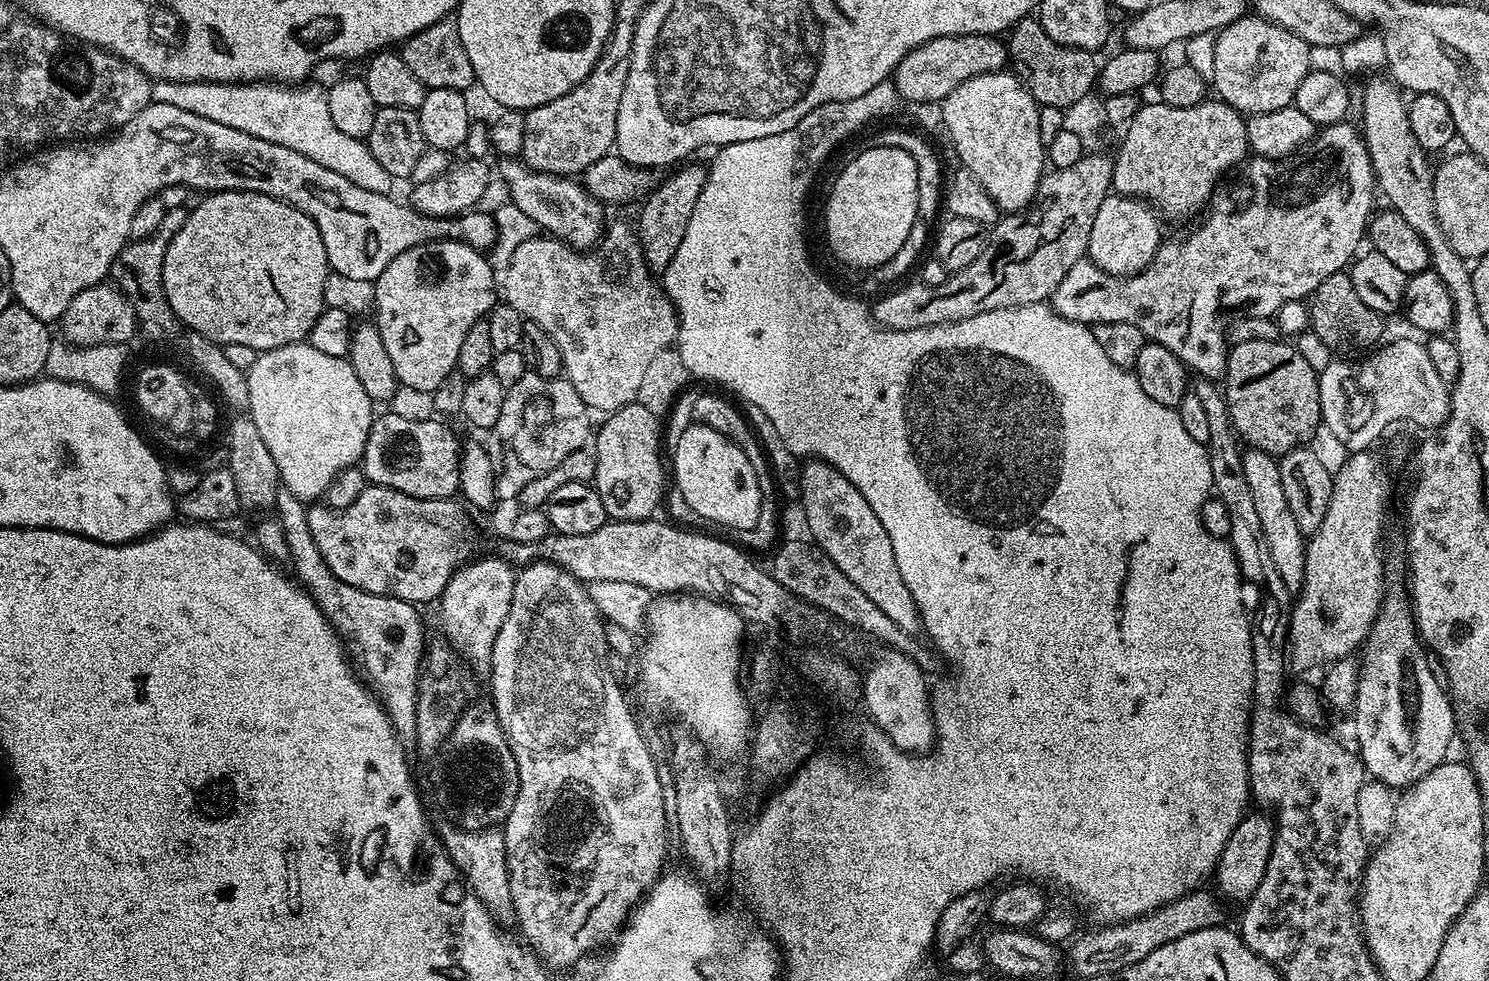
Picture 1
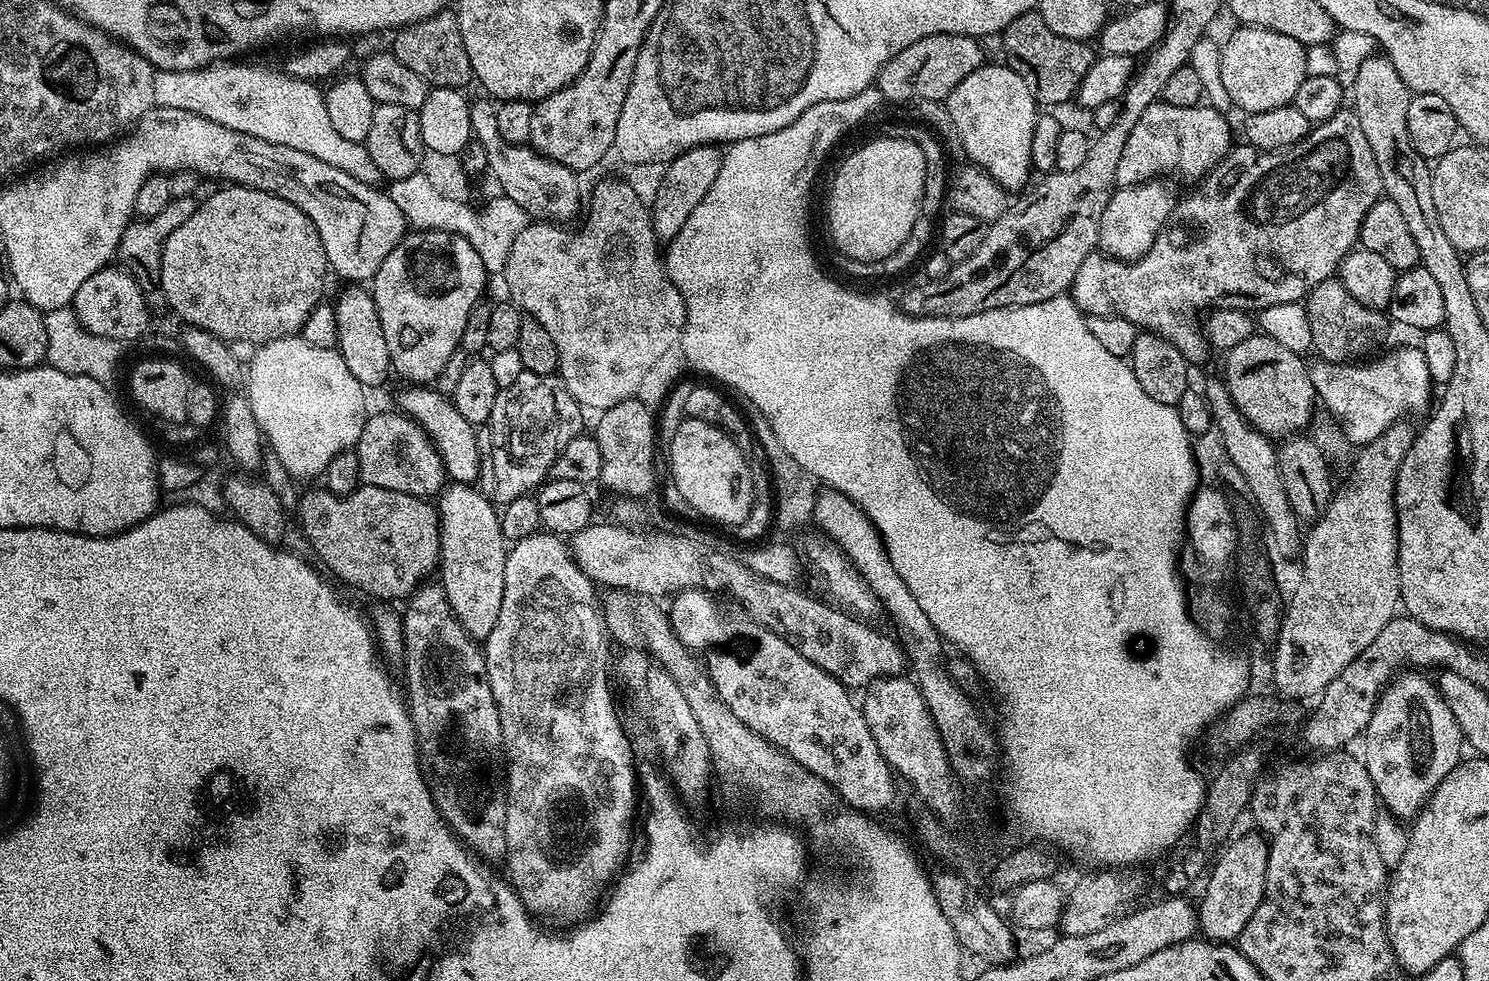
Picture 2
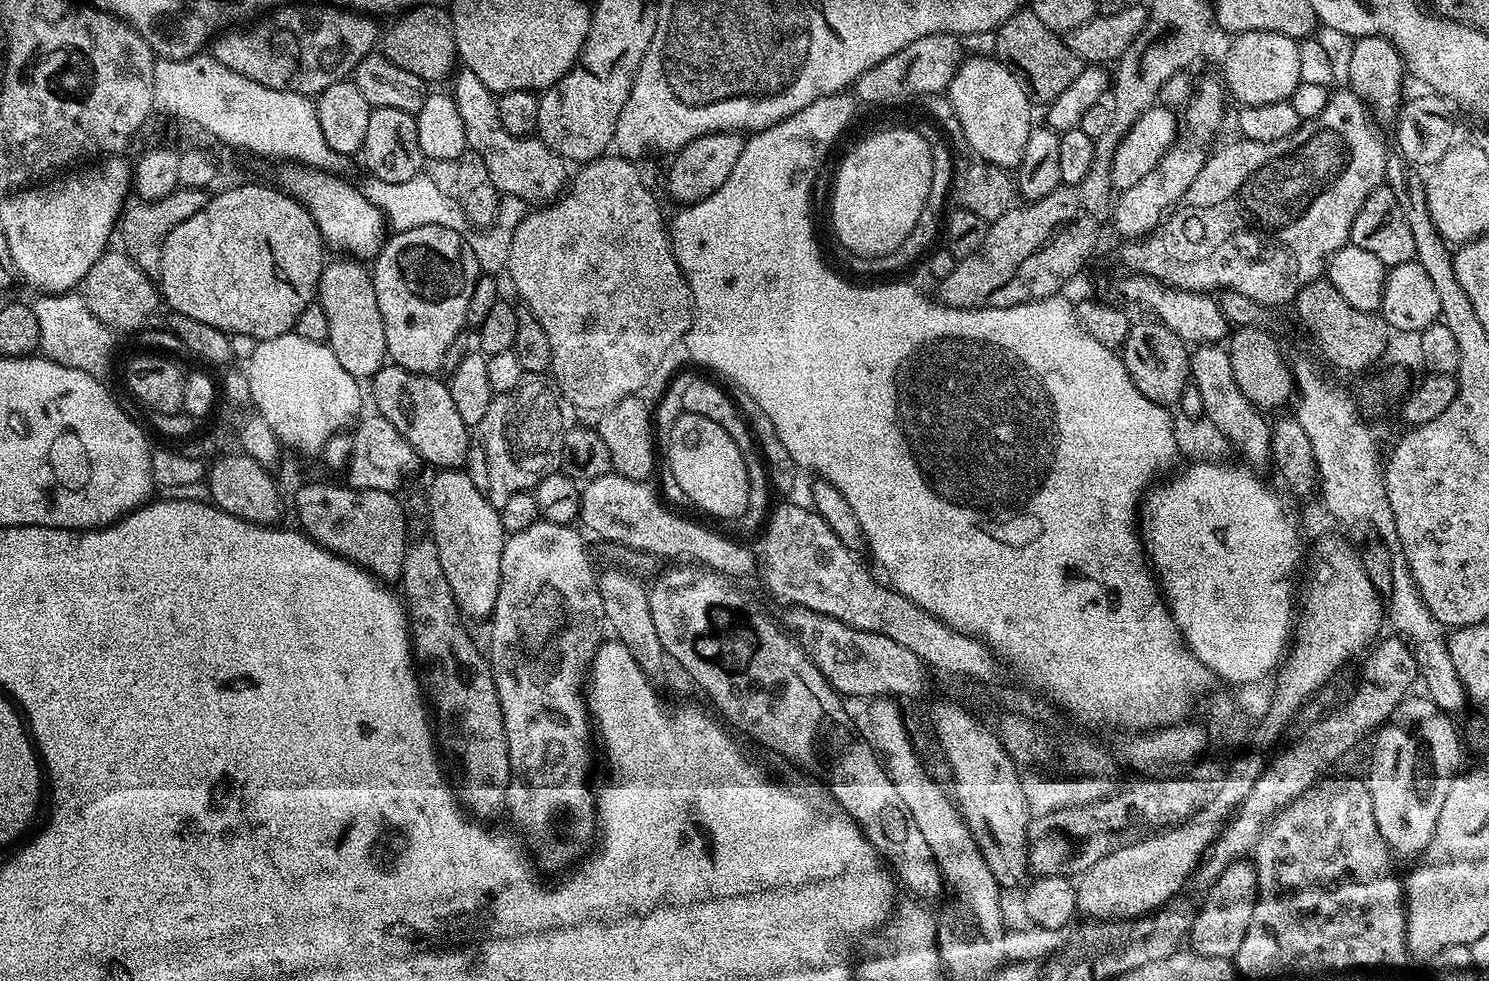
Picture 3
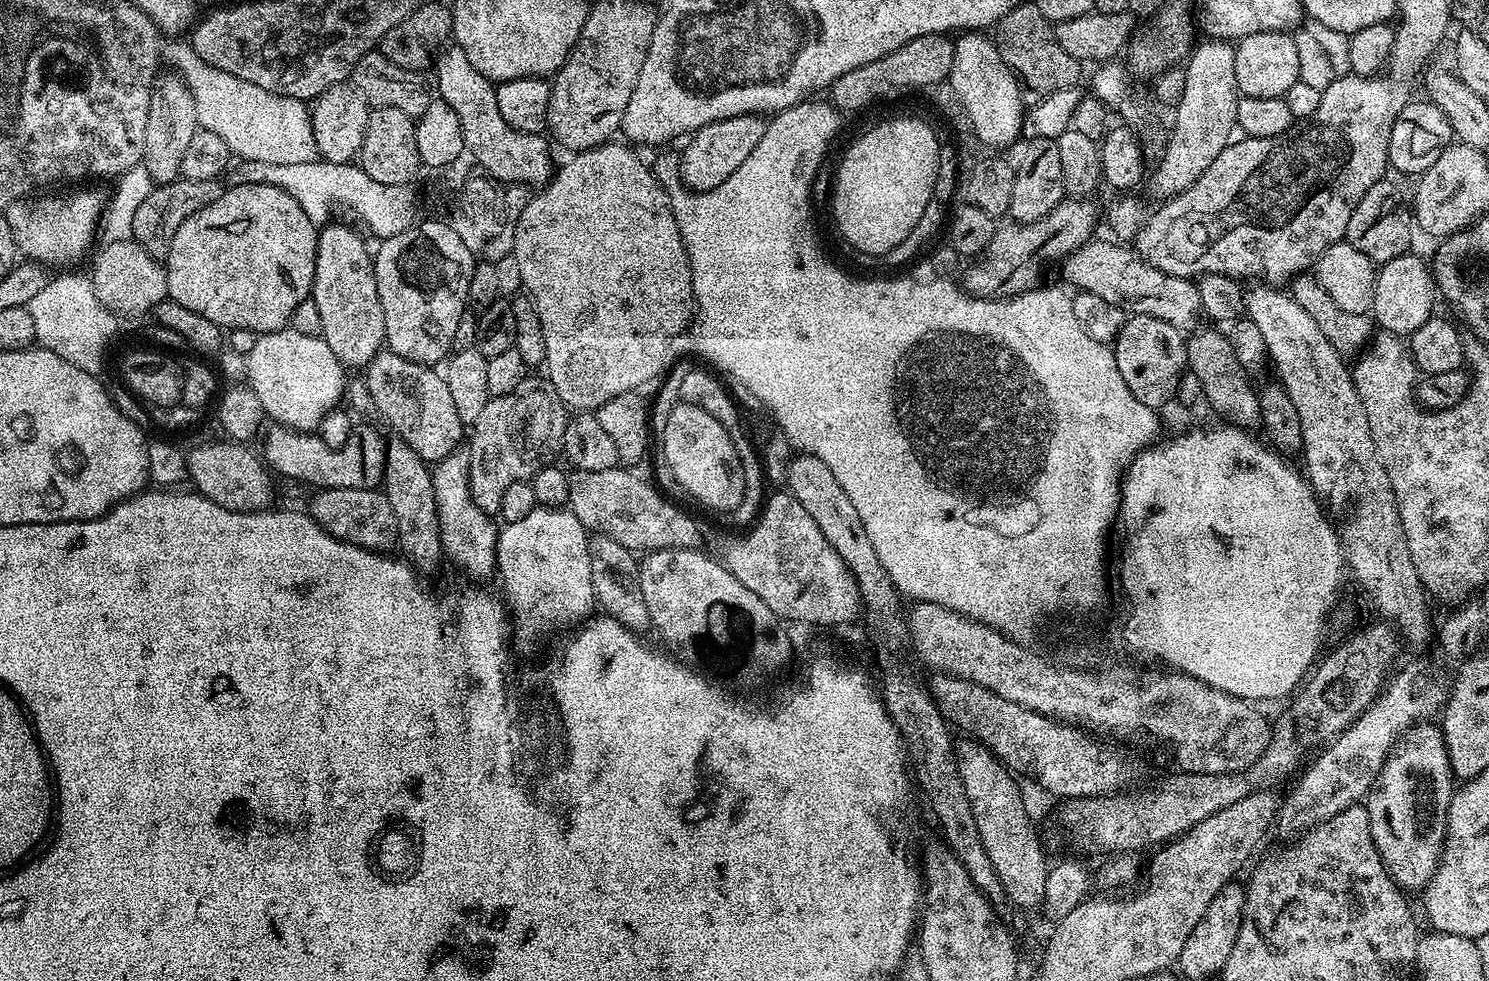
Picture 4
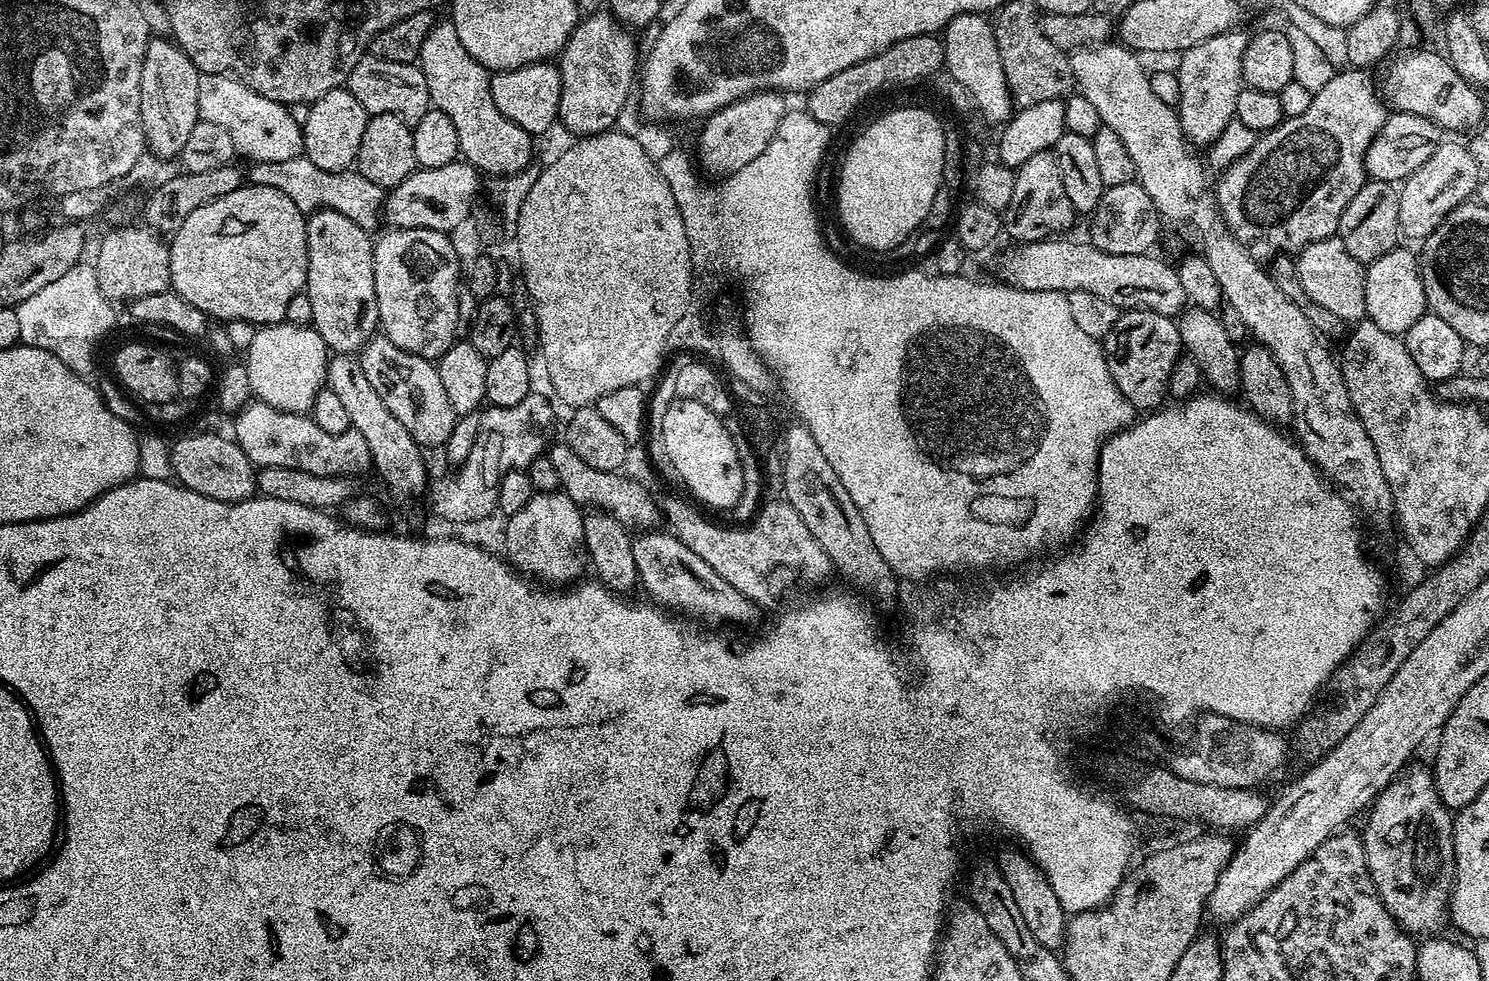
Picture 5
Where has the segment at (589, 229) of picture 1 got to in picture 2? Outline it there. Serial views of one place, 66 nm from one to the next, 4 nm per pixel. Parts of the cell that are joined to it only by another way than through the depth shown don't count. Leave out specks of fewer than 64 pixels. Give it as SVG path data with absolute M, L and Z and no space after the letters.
M487 99L475 101L470 110L470 122L472 123L472 135L474 140L481 143L485 147L488 155L488 169L493 178L500 183L499 191L503 195L514 198L514 202L518 202L518 206L522 206L522 210L526 210L526 214L536 222L568 222L575 216L576 212L581 211L582 196L580 200L580 182L579 175L572 172L566 166L562 166L558 162L554 162L550 158L540 155L535 148L525 146L523 144L508 144L502 138L502 134L498 134L498 118L496 117L496 109Z

